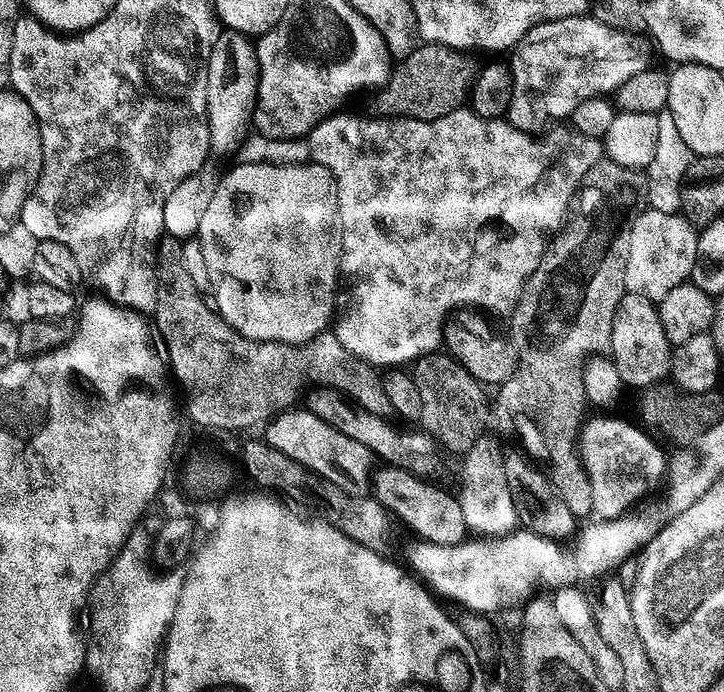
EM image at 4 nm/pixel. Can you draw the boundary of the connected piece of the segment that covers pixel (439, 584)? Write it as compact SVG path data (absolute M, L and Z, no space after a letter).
M517 528L504 536L476 536L465 539L462 543L456 543L454 546L441 546L422 539L411 542L412 544L406 548L406 560L409 564L407 567L413 575L437 597L458 602L459 607L467 611L490 616L493 615L492 612L508 608L511 604L519 605L527 597L526 592L536 578L542 578L548 584L559 581L558 568L547 554L558 548L557 543L546 539L545 536L536 535L528 529Z

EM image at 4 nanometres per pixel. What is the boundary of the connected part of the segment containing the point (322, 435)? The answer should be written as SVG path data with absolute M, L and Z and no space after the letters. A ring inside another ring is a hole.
M289 410L281 413L263 429L262 436L271 448L277 448L282 454L294 458L294 462L309 468L311 472L320 472L329 464L330 467L337 468L346 479L353 480L356 484L367 485L374 471L372 452L366 450L362 442L346 438L346 434L334 430L334 426L322 422L322 418L307 410Z

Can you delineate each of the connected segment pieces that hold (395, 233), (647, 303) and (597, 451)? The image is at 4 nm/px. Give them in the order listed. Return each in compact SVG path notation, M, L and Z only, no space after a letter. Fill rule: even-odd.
M468 106L453 107L450 114L433 120L415 120L409 116L381 116L379 114L372 114L372 117L344 115L327 116L314 126L314 130L308 133L306 139L311 159L321 164L323 168L328 168L336 183L338 206L340 207L340 227L348 248L348 268L360 268L356 270L358 274L374 272L374 276L380 276L380 286L378 286L380 290L382 290L382 276L388 282L384 286L386 290L384 296L380 292L378 308L370 308L370 304L366 302L356 302L352 310L345 313L343 319L335 317L340 321L340 329L335 332L338 342L342 342L342 346L346 346L350 354L354 354L358 359L380 370L408 366L419 360L421 356L437 351L442 344L444 322L453 315L452 311L455 308L464 310L469 306L475 306L491 315L511 315L522 294L524 284L530 278L530 274L534 274L538 262L543 258L544 250L550 243L550 237L563 228L570 212L570 205L574 200L574 193L580 187L581 178L604 156L603 143L597 137L572 132L566 126L553 127L556 129L550 131L546 136L534 135L515 128L507 119L480 117Z
M625 291L614 314L614 330L610 330L610 359L618 370L621 385L643 390L661 383L672 371L673 347L662 330L657 301L646 298L646 294Z
M596 414L593 420L591 417L584 422L578 433L578 455L588 476L593 513L603 519L614 519L639 505L640 496L662 484L666 476L666 452L643 427L608 415L612 414Z

